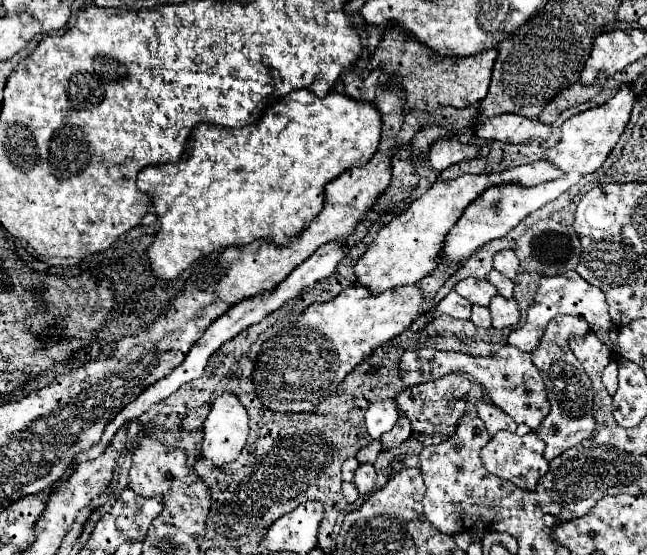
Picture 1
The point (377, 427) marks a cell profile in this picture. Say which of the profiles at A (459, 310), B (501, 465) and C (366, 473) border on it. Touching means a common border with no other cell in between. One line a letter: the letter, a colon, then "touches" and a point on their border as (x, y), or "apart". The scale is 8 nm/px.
A: apart
B: apart
C: apart

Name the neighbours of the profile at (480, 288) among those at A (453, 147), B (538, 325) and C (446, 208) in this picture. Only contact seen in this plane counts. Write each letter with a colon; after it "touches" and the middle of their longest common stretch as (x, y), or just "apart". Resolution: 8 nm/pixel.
A: apart
B: apart
C: apart

